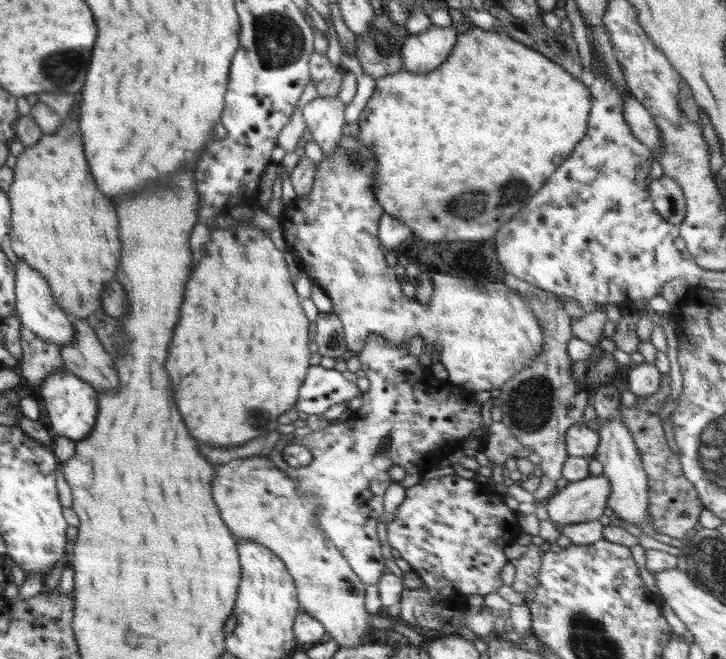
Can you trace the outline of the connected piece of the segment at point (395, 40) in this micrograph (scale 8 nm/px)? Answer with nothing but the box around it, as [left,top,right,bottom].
[356,13,409,80]

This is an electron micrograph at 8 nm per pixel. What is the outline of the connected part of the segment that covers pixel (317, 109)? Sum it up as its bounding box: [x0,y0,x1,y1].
[302,97,347,158]

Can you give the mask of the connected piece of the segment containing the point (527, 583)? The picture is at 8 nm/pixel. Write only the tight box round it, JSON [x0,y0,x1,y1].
[512,543,542,593]

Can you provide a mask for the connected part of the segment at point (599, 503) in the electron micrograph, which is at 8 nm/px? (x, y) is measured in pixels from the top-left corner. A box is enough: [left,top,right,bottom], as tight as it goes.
[546,474,612,527]

